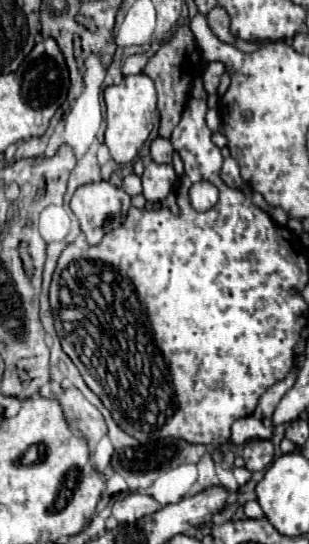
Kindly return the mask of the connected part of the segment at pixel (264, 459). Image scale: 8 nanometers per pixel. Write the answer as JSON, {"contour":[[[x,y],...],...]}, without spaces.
{"contour":[[[253,439],[243,445],[243,459],[249,471],[263,471],[273,461],[273,445],[265,439]]]}

